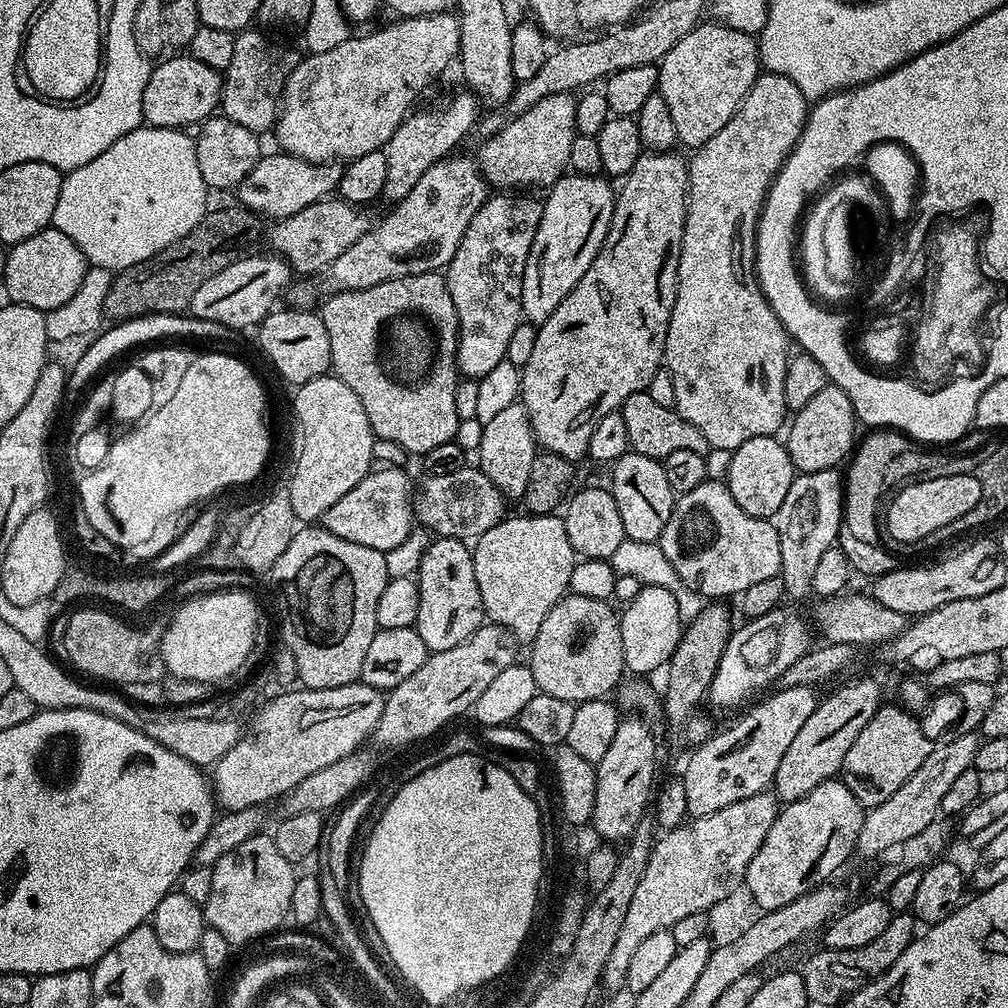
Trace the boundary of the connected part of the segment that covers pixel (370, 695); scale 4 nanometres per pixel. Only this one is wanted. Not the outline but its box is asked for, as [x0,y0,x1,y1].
[210,684,385,812]

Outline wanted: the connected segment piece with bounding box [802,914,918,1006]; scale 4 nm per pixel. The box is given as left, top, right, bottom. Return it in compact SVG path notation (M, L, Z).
M893 915L890 926L874 942L867 946L858 946L858 950L834 950L833 948L821 947L802 967L804 985L809 1001L815 1004L839 1005L841 1000L851 996L852 993L865 988L872 980L878 979L906 950L906 946L914 939L918 932L918 924L911 915Z

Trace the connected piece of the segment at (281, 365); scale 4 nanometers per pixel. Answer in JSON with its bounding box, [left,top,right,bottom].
[258,310,331,386]

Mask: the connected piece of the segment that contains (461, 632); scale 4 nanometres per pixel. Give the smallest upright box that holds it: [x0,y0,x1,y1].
[416,536,485,653]

